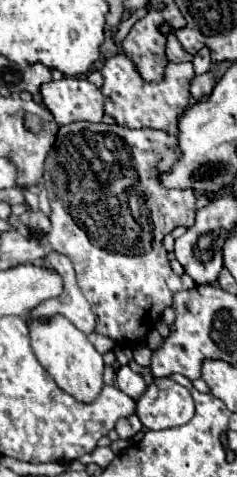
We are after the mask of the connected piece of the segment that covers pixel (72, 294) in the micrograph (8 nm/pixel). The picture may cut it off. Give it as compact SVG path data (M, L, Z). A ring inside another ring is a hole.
M52 252L48 254L48 262L50 264L68 264L68 278L64 278L64 290L62 296L56 296L54 300L44 300L42 304L38 304L38 308L32 308L30 314L26 316L26 320L52 320L56 314L66 316L78 330L82 330L84 334L94 330L94 314L90 310L90 304L86 302L86 298L82 296L78 284L76 284L76 276L74 276L74 266L70 262L70 258L66 258L64 254Z

